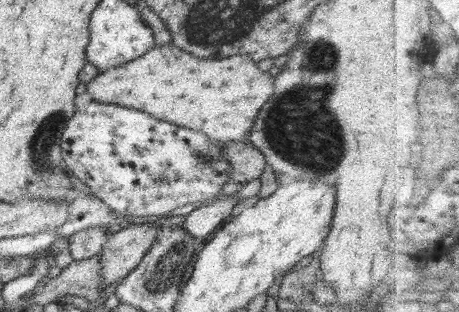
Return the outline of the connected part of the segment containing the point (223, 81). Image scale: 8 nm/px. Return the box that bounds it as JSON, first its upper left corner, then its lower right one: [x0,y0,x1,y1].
[86,43,273,145]

